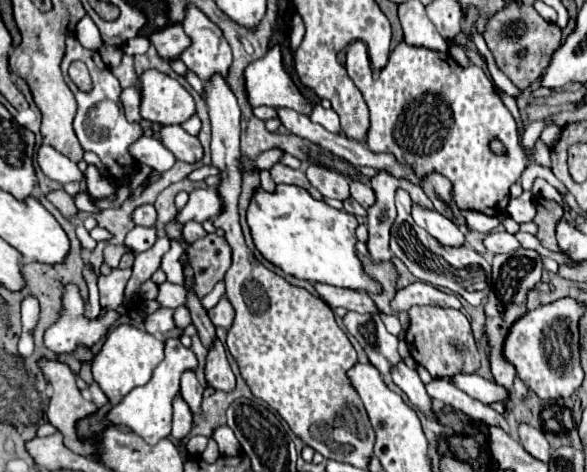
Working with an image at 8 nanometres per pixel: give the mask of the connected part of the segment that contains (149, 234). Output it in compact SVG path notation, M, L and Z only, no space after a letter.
M136 227L132 229L126 239L124 239L124 247L132 253L142 253L146 249L150 249L156 241L156 229L142 229L142 227Z

